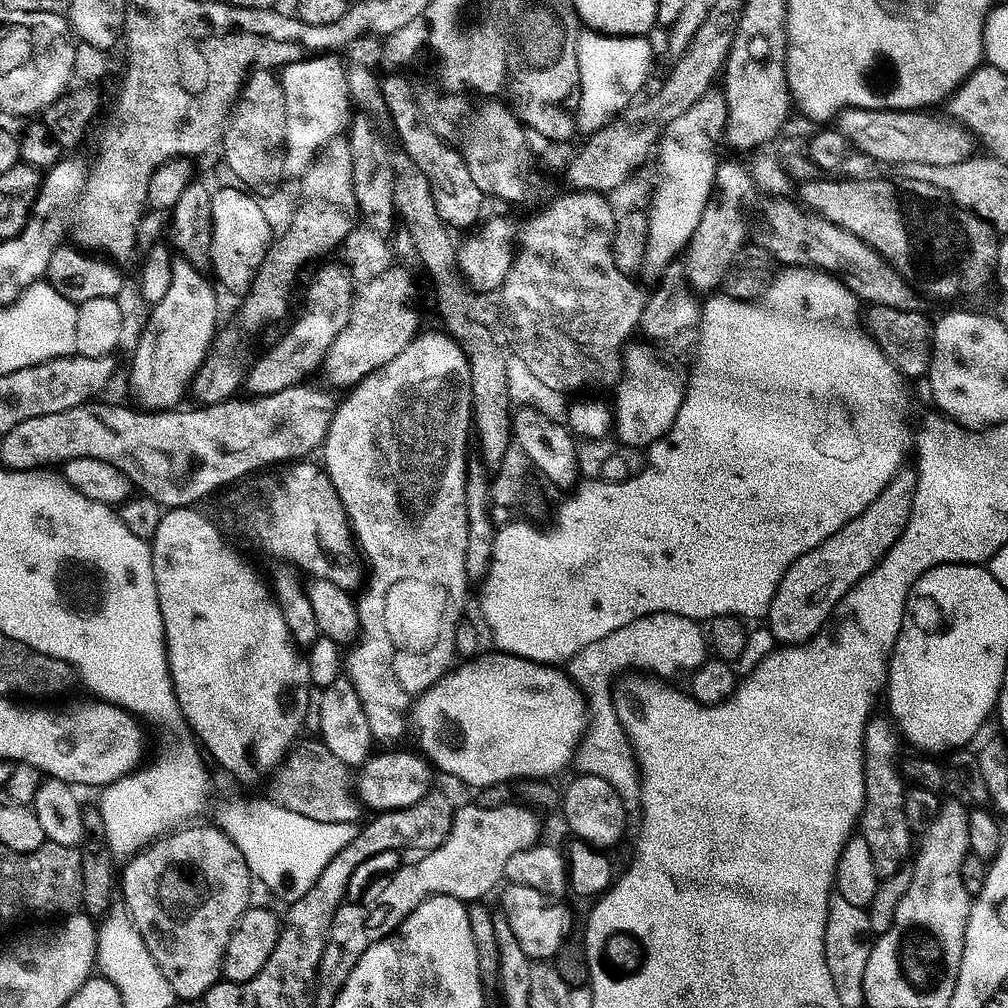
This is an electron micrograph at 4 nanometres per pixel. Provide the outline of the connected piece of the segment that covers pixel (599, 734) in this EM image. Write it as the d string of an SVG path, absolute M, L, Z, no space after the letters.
M654 614L638 618L638 622L630 622L630 626L614 630L614 634L602 638L602 642L586 646L582 654L570 661L570 675L588 702L589 718L584 741L576 753L575 767L581 775L606 780L621 796L630 814L639 813L643 807L642 778L640 765L636 761L636 751L632 748L616 713L614 685L618 678L633 670L640 674L651 674L656 678L680 676L683 672L692 674L710 656L710 644L706 639L705 629L703 632L700 628L703 627L697 621L682 618L678 614Z

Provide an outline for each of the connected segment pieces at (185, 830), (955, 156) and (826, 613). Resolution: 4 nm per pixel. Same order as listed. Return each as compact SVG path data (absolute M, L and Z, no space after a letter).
M185 826L149 844L143 852L127 861L128 869L122 872L122 888L124 884L124 896L128 899L127 911L137 930L144 935L148 949L154 954L154 960L162 974L166 974L180 1002L203 1001L206 993L221 983L224 955L228 953L230 938L253 903L251 870L227 832L219 827L196 827Z
M850 108L840 113L838 130L852 143L853 149L882 164L912 164L916 168L949 168L973 159L974 137L951 118L938 120L919 112L871 112Z
M901 470L863 514L838 530L838 534L824 540L822 546L810 550L810 554L790 565L776 588L774 602L766 617L767 627L771 629L777 645L806 644L825 631L848 591L871 574L902 538L910 522L915 493L915 471Z

